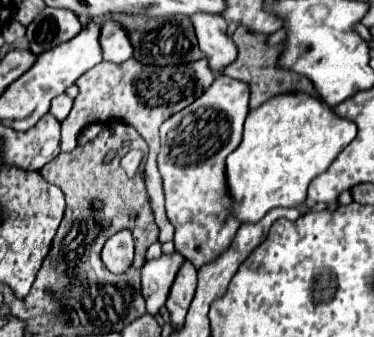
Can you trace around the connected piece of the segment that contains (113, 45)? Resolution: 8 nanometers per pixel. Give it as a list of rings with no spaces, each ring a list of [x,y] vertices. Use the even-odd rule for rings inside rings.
[[[107,21],[103,25],[99,43],[103,47],[103,59],[111,63],[123,63],[133,55],[127,29],[117,21]]]

